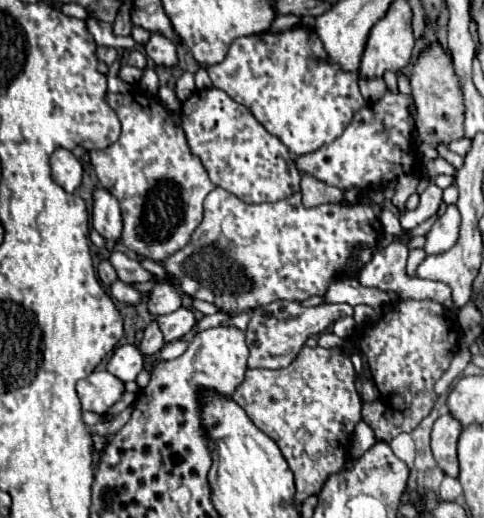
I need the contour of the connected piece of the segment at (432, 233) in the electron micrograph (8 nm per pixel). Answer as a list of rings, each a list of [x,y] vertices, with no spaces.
[[[449,205],[445,215],[439,217],[433,227],[425,233],[425,247],[423,251],[427,255],[439,255],[449,251],[459,237],[459,225],[461,225],[461,215],[457,211],[457,205]]]

